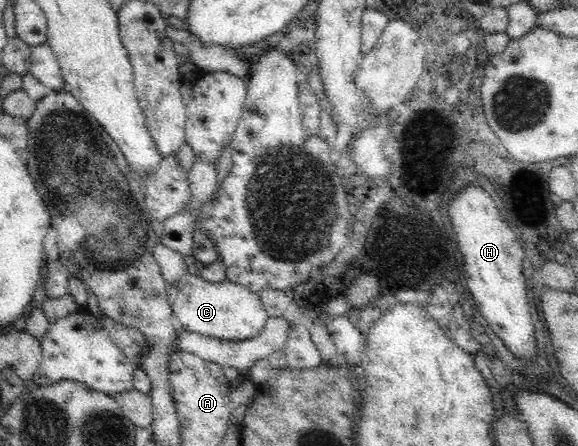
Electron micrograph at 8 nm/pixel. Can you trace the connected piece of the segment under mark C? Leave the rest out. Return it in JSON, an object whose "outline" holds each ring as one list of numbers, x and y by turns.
{"outline":[[187,273,177,282,177,287,179,291,172,310,178,319,177,326,184,330,224,341,240,341,258,335,267,325,269,315,259,294,235,282,208,283,199,276]]}

